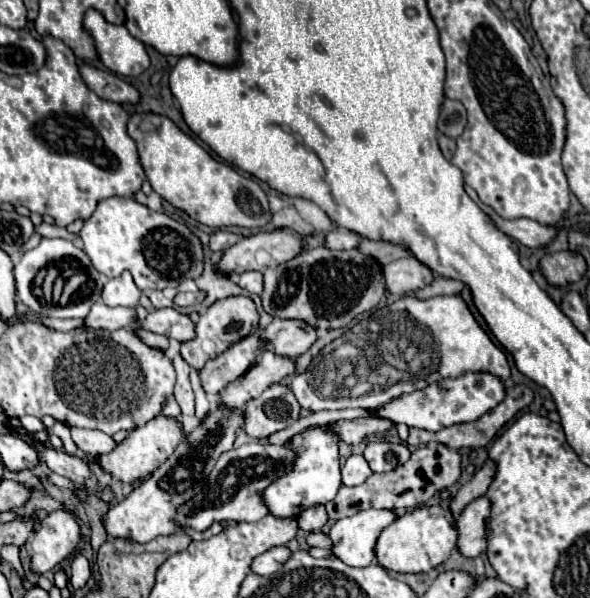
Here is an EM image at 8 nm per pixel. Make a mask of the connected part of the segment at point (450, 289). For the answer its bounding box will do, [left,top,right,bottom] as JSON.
[415,277,465,299]

